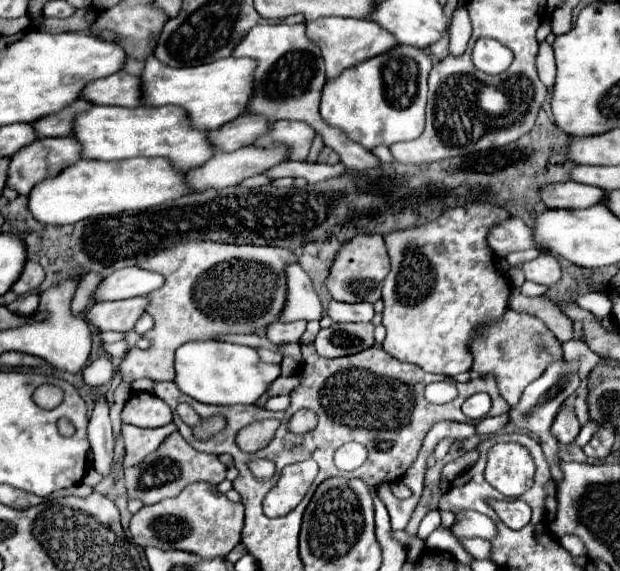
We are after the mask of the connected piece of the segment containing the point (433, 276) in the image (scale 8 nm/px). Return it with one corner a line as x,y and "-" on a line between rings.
472,201
462,207
446,209
438,219
430,223
384,235
384,243
392,263
392,269
382,287
382,325
386,327
386,339
382,347
386,353
396,357
398,361
414,363
428,373
454,377
462,371
470,371
472,355
468,351
468,345
474,339
476,325
498,319
508,307
510,283
494,267
494,253
486,243
488,229
494,227
494,223
504,221
506,217
508,213
492,203

